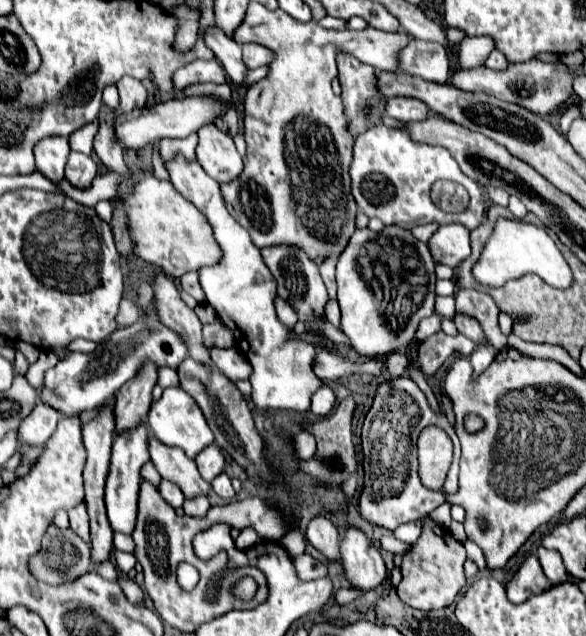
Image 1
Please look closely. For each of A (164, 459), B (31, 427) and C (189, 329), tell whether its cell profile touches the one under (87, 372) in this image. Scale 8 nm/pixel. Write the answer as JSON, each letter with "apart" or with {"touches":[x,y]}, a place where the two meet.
{"A":"apart","B":{"touches":[51,407]},"C":{"touches":[175,332]}}

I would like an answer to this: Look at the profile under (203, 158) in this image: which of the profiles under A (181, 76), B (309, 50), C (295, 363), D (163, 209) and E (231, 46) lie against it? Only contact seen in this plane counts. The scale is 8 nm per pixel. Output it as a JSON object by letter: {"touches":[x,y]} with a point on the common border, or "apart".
{"A":"apart","B":{"touches":[235,177]},"C":{"touches":[207,173]},"D":"apart","E":"apart"}

